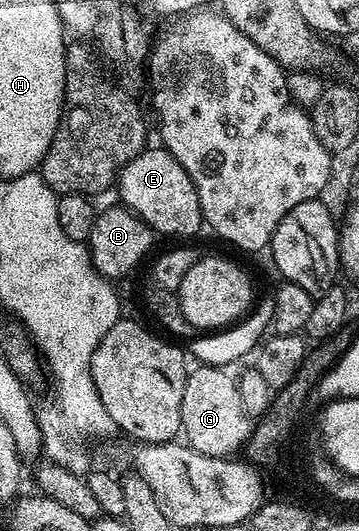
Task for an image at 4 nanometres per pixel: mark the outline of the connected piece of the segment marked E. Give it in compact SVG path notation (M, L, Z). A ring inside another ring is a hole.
M146 147L131 162L127 162L122 168L120 176L115 181L116 191L121 191L120 203L135 213L145 224L148 224L154 233L165 236L193 236L200 228L203 228L203 217L199 206L199 194L180 162L169 153L165 147Z

